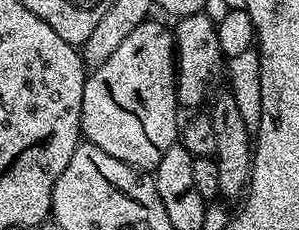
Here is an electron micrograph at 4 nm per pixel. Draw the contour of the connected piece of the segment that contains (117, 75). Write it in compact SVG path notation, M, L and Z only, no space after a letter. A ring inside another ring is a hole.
M147 20L132 28L132 32L121 42L120 48L112 52L109 60L104 60L104 64L93 67L84 84L82 97L81 137L96 148L100 148L100 152L108 152L108 156L116 156L116 160L143 172L157 170L160 160L164 160L164 152L175 146L180 138L174 35L171 27L154 21Z

